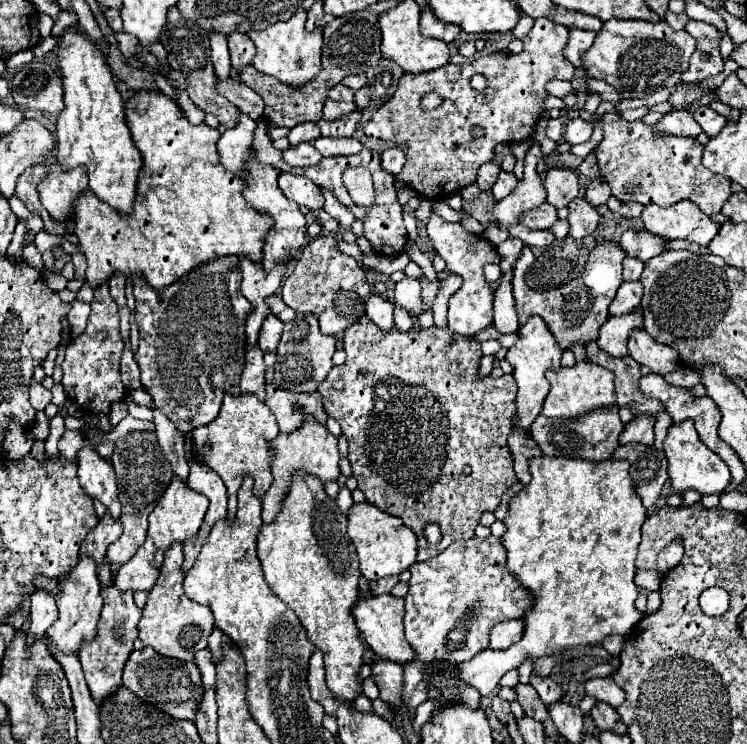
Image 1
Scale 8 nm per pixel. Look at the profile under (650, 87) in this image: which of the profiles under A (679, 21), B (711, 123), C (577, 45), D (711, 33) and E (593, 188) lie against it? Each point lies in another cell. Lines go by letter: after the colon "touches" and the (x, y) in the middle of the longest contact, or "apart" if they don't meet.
A: touches (672, 27)
B: apart
C: touches (586, 51)
D: touches (692, 53)
E: apart

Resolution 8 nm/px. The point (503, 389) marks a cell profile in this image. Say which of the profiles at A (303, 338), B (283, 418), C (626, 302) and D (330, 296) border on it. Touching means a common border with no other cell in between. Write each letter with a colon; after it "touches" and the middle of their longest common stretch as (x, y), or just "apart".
A: touches (324, 378)
B: touches (322, 403)
C: apart
D: touches (351, 324)

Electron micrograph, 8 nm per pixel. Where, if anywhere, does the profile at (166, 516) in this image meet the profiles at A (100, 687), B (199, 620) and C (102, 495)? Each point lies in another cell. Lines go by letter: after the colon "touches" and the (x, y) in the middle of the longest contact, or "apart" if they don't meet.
A: touches (122, 591)
B: touches (162, 563)
C: apart

